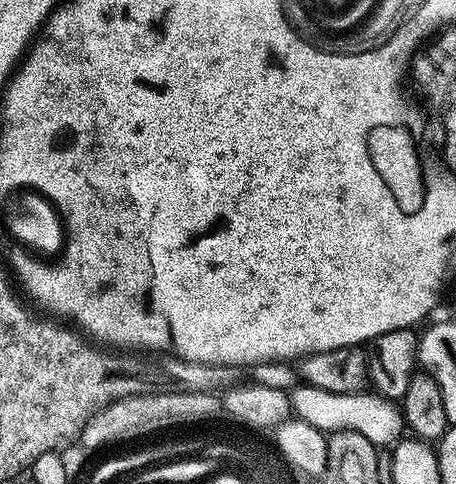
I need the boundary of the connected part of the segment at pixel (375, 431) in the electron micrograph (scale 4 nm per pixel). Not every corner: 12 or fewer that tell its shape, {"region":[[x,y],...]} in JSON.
{"region":[[297,382],[292,415],[326,434],[392,446],[406,431],[394,401]]}

